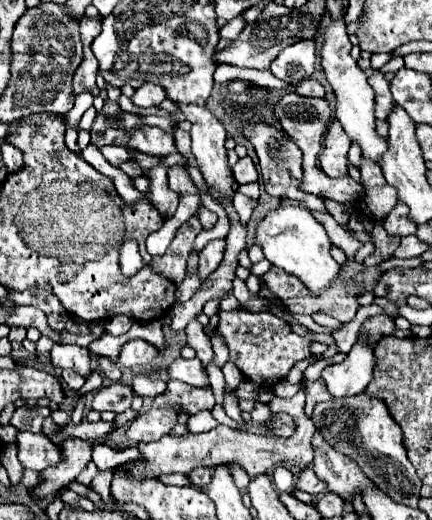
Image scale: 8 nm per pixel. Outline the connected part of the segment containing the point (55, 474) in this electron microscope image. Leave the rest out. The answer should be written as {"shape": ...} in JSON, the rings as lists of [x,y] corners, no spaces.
{"shape":[[[103,436],[99,440],[67,440],[67,444],[63,444],[63,456],[61,462],[43,470],[43,484],[37,486],[33,490],[35,496],[49,496],[55,490],[61,490],[63,486],[67,486],[69,482],[75,480],[75,476],[87,466],[87,462],[91,460],[91,452],[93,452],[93,444],[103,444],[109,438]]]}

